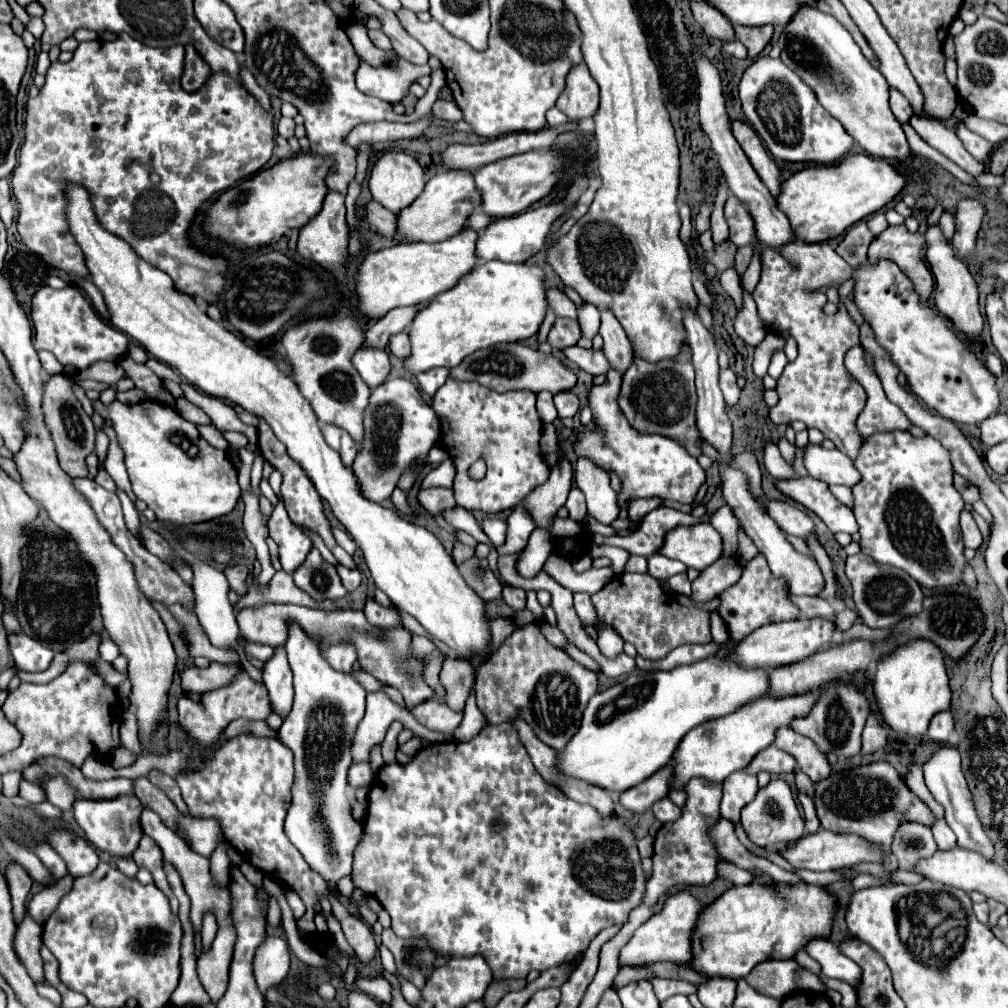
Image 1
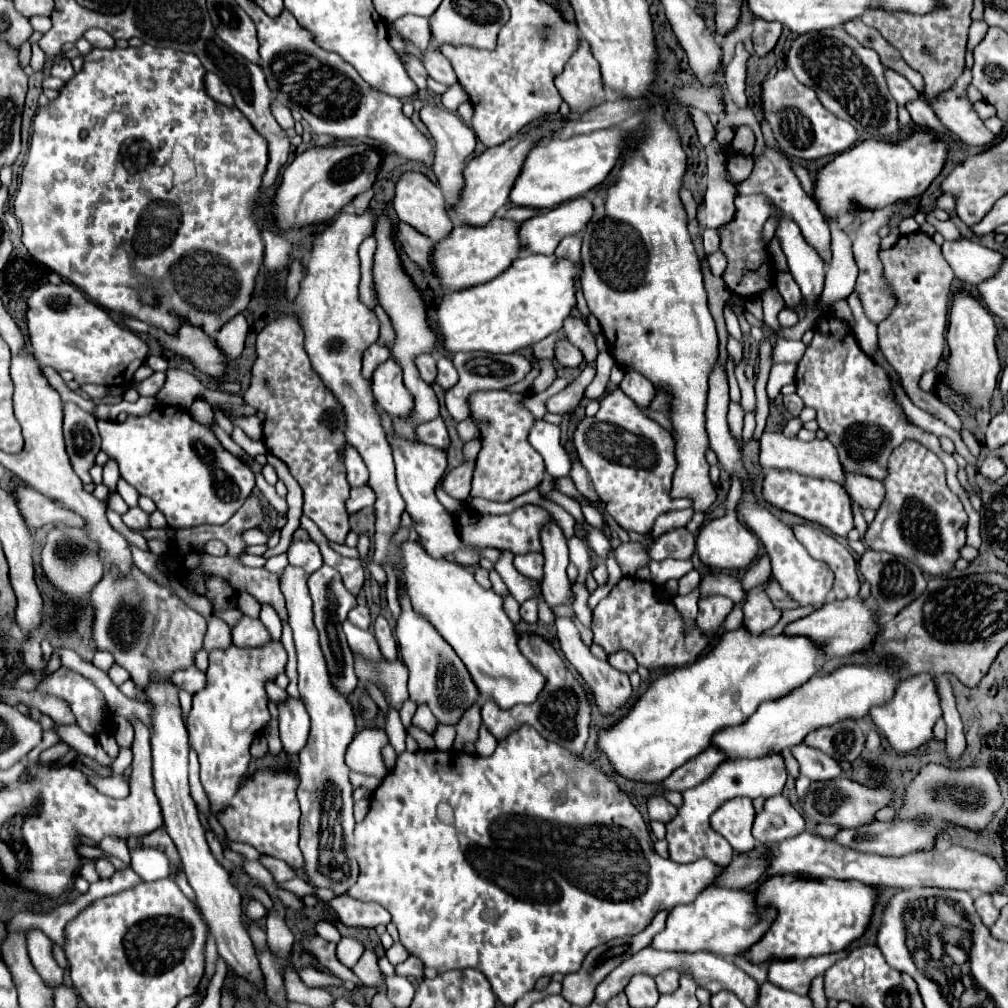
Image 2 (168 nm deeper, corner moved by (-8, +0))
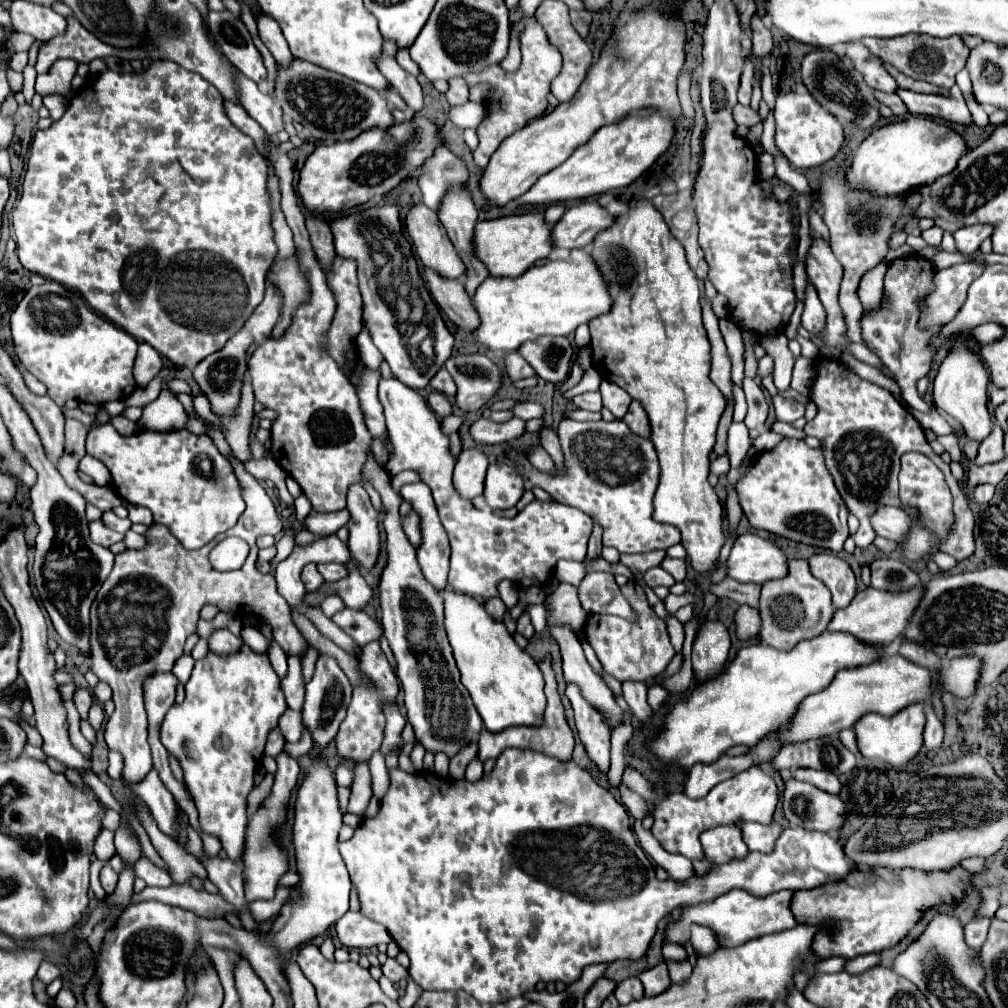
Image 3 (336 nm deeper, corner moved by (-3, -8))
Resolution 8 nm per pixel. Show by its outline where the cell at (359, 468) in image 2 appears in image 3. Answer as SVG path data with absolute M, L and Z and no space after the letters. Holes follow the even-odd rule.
M360 484L348 490L348 552L350 560L370 570L380 554L380 528L378 512L372 508L370 496Z

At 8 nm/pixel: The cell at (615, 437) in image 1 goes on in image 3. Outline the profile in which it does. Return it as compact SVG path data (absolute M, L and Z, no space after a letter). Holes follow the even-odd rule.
M562 420L558 434L564 452L564 470L556 468L554 474L540 472L518 448L506 448L506 458L510 458L534 486L546 490L556 502L574 506L598 522L604 532L604 546L612 546L620 554L666 550L680 542L680 532L674 526L652 520L652 498L658 488L660 466L650 440L632 434L622 420Z

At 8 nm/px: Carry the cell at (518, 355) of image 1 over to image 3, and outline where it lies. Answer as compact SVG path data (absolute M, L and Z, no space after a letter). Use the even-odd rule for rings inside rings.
M484 354L452 356L446 360L444 366L458 386L456 404L464 412L482 408L502 384L500 370Z

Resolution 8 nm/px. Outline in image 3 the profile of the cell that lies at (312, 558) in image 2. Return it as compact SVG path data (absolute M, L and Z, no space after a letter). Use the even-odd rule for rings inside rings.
M316 564L304 566L304 570L302 570L302 582L304 582L304 586L306 586L306 592L316 592L316 590L320 588L320 584L324 584L324 578L322 578L322 574L318 572Z

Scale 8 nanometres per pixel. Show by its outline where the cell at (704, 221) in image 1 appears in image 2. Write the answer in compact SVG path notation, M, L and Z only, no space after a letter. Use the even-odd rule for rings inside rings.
M707 228L703 232L703 246L705 246L705 252L711 254L719 248L719 232L715 228Z

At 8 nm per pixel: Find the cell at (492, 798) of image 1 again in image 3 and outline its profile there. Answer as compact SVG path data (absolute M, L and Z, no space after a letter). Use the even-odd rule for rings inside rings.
M508 748L500 754L496 760L496 766L492 774L484 776L478 782L450 782L444 778L438 778L432 772L420 772L420 774L408 774L400 768L390 770L390 790L386 796L380 800L380 812L364 820L362 826L354 832L354 836L346 842L340 844L340 854L344 858L344 864L350 872L352 882L358 888L360 904L362 904L362 914L368 916L370 920L386 926L388 934L392 940L404 950L410 958L410 976L414 978L416 984L420 984L424 990L464 990L470 996L474 996L480 1004L500 1004L506 1002L508 998L516 998L526 994L528 990L534 990L538 982L564 982L572 984L582 976L582 968L590 964L610 964L616 960L640 960L654 934L658 928L658 922L670 914L676 906L680 904L698 904L698 902L710 902L718 898L720 894L732 890L732 888L746 888L748 892L756 896L768 896L772 892L780 890L810 890L816 886L822 886L826 882L834 882L844 878L850 870L856 866L846 858L842 844L834 840L830 834L824 832L808 832L804 828L786 828L780 832L776 840L776 848L768 854L760 852L750 852L742 860L732 860L730 864L712 868L702 880L698 876L692 876L684 882L676 880L664 880L660 882L654 872L654 864L648 862L648 856L644 850L638 846L632 830L630 830L630 820L622 804L614 800L614 796L604 790L600 784L594 782L594 778L582 770L574 760L562 762L544 754L536 754L530 750L518 750L518 748Z

